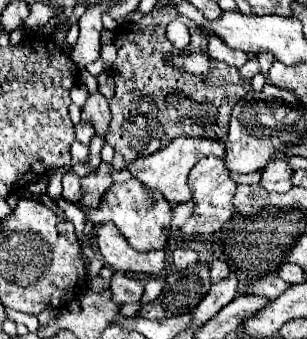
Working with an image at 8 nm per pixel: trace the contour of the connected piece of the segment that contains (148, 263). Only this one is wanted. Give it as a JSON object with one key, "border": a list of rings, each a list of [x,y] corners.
{"border":[[[112,222],[96,224],[94,230],[98,250],[112,270],[142,274],[160,274],[164,270],[164,250],[134,250]]]}

